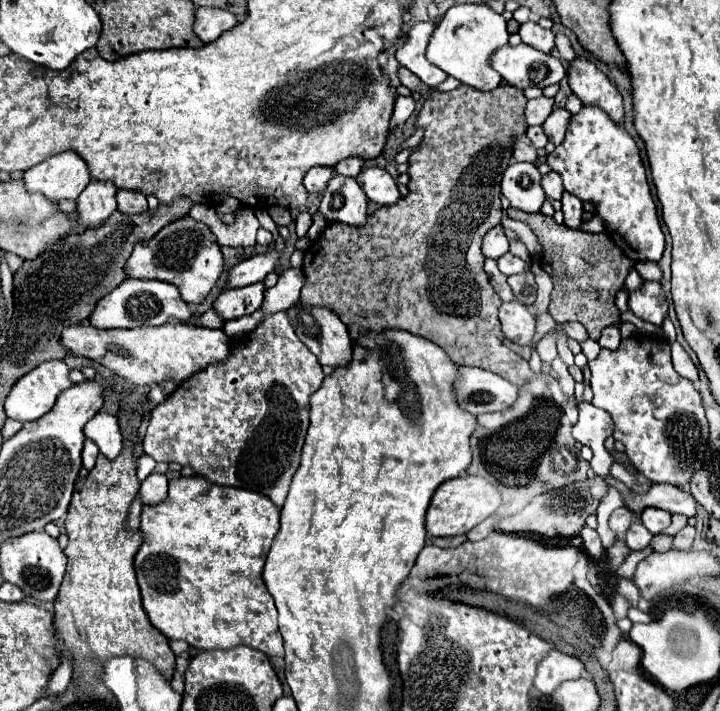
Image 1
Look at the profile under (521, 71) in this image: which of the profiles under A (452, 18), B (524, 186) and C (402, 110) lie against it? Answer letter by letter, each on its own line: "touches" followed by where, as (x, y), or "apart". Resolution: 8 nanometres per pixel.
A: touches (491, 64)
B: apart
C: apart

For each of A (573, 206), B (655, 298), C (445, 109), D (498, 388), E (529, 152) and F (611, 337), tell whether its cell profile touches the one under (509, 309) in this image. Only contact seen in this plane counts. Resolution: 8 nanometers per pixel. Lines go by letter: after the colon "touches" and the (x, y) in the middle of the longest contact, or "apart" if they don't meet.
A: apart
B: apart
C: touches (498, 313)
D: apart
E: apart
F: apart

